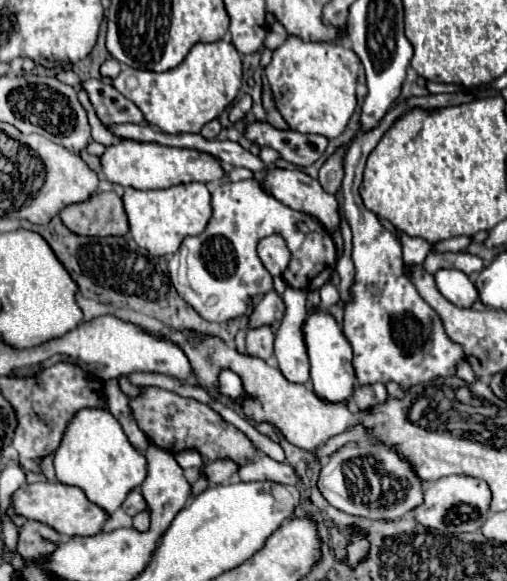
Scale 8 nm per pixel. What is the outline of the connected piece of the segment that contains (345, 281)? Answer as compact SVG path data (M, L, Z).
M342 219L342 239L344 239L344 251L338 259L338 265L336 265L336 273L340 275L340 297L342 301L348 301L350 299L350 285L354 283L354 263L352 263L352 233L350 233L350 227L348 223Z

